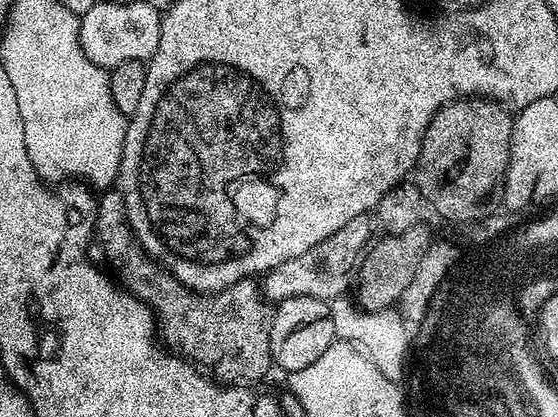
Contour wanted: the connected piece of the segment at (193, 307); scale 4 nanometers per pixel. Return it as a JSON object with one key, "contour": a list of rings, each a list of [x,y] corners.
{"contour":[[[117,189],[100,192],[93,239],[113,266],[116,282],[153,311],[160,338],[168,350],[197,364],[221,385],[257,385],[269,367],[274,366],[271,357],[274,308],[263,298],[256,278],[241,279],[216,293],[192,291],[160,263],[150,260],[133,235],[125,212],[125,199]]]}

